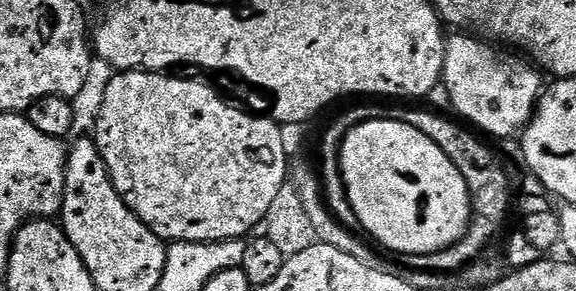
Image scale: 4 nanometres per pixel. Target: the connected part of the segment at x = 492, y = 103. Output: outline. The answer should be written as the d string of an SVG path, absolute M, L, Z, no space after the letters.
M466 32L455 33L458 35L455 38L453 35L446 44L442 82L444 90L446 86L450 93L451 104L471 122L466 121L471 127L479 126L494 138L521 135L538 107L538 99L542 97L544 81L539 67L509 49L499 48L493 41L462 33Z

